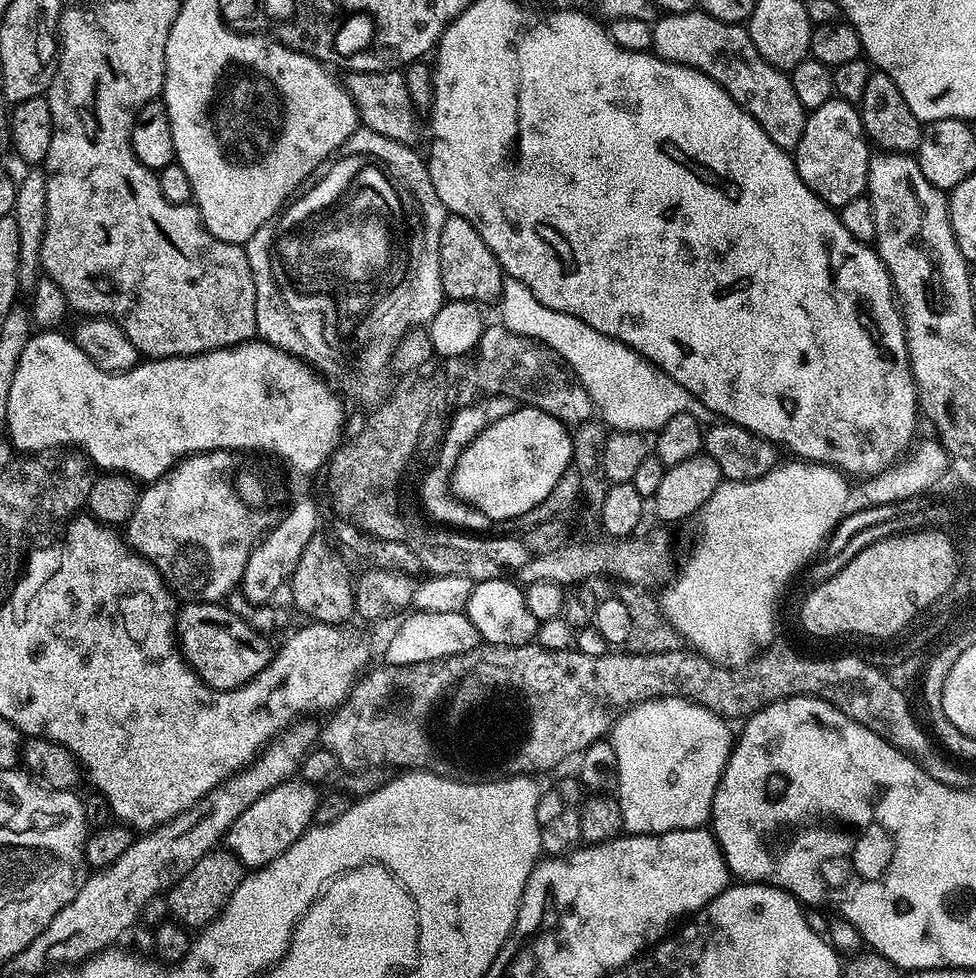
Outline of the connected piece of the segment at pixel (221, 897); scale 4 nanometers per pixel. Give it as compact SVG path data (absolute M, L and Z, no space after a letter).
M217 846L198 858L190 871L173 888L168 889L168 911L184 928L199 930L220 915L220 909L228 903L234 890L238 890L245 875L246 869L242 861L228 851L227 847Z

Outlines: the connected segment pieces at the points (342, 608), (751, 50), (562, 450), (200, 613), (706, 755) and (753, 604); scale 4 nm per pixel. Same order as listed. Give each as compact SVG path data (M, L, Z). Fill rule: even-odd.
M316 533L306 544L289 579L288 590L292 592L295 606L309 619L321 624L342 626L355 615L355 589L350 582L348 568L343 558L326 542L321 533Z
M703 10L670 12L661 15L652 25L651 51L664 60L698 70L718 82L718 86L722 86L722 90L766 130L766 138L770 138L774 146L786 153L795 153L798 142L802 142L802 130L806 130L808 113L802 102L798 102L798 94L794 94L791 75L758 54L744 24L722 22Z
M518 406L514 411L504 418L498 418L493 425L488 425L481 433L469 445L462 449L460 457L456 459L456 468L453 470L450 477L450 492L457 501L463 502L467 505L471 505L476 508L482 514L488 516L489 521L496 522L496 520L508 520L508 522L515 521L516 517L526 514L528 510L533 510L534 506L538 506L547 495L550 494L550 490L553 490L554 486L558 484L558 480L562 478L563 472L568 469L572 464L572 454L574 451L574 436L570 431L569 426L563 424L558 418L552 417L548 413L544 413L542 410L529 406Z
M188 602L179 609L176 618L176 634L184 659L204 683L219 692L250 682L274 655L274 644L263 631L248 624L239 611L231 612L224 606L220 602Z
M662 696L659 700L646 700L629 708L610 732L611 744L617 752L618 801L623 827L632 834L705 827L712 814L716 787L734 747L734 732L732 736L728 728L731 728L729 721L723 716L715 716L700 704L683 700L681 696Z
M799 458L791 462L793 464L781 463L771 468L757 480L721 482L718 490L714 490L712 497L704 503L704 533L700 536L700 545L693 550L680 577L678 572L663 589L664 596L659 597L664 617L678 629L685 641L723 668L741 668L773 643L776 599L780 591L804 563L807 565L813 559L811 556L823 546L824 539L839 526L844 511L850 508L849 477L839 468Z

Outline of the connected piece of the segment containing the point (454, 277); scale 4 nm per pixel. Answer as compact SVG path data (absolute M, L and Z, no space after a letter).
M445 215L442 226L442 238L438 242L440 255L440 277L444 294L448 300L470 300L474 304L487 306L488 303L499 301L500 291L504 289L506 273L494 258L490 246L482 242L482 234L466 222L466 218Z

